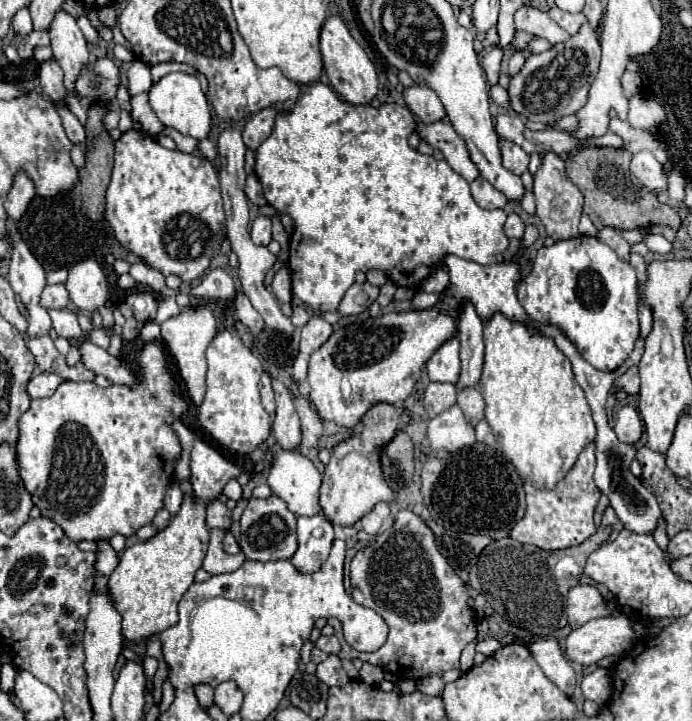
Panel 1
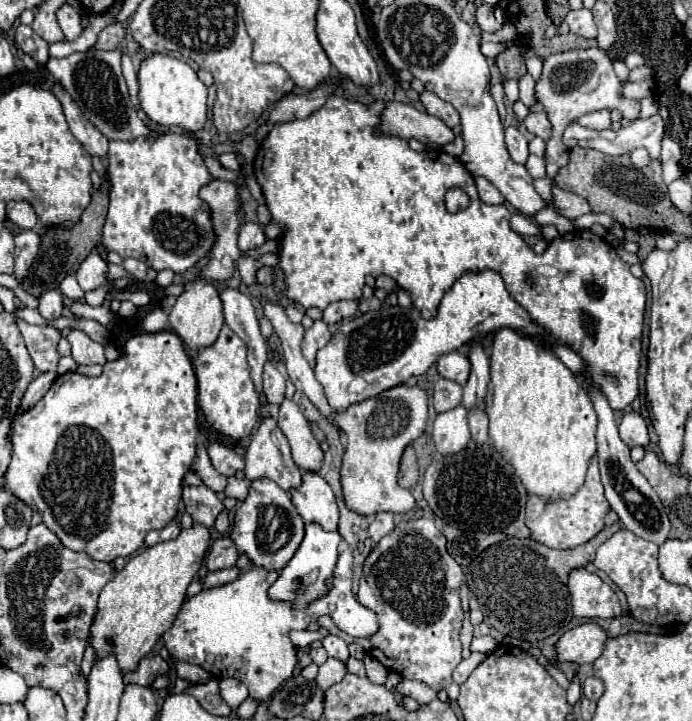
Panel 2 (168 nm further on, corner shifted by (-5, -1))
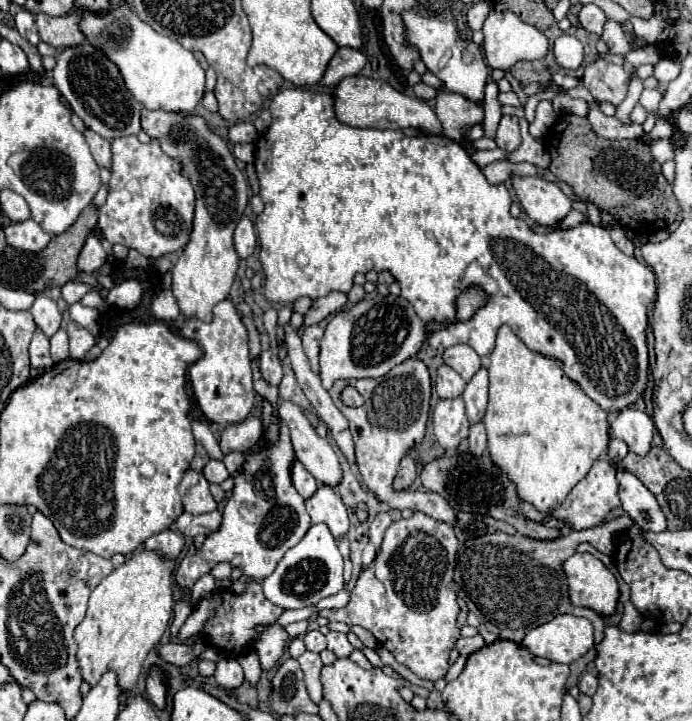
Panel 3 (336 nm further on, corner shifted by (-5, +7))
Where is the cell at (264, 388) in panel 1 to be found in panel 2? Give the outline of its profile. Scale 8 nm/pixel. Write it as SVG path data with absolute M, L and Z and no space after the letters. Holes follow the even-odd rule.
M267 363L263 371L263 393L267 397L267 403L271 405L281 405L281 401L285 399L285 379L271 363Z

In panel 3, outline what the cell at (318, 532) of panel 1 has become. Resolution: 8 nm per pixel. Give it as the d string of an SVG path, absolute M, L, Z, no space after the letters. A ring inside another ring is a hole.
M313 525L307 535L283 555L277 569L261 583L265 597L281 609L317 605L323 597L339 593L343 585L343 557L327 525Z

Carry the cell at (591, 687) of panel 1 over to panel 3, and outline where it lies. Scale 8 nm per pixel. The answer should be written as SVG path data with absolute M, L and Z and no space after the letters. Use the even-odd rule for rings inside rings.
M585 673L579 679L579 691L585 693L585 695L595 695L595 691L597 691L597 677L591 675L591 673Z

